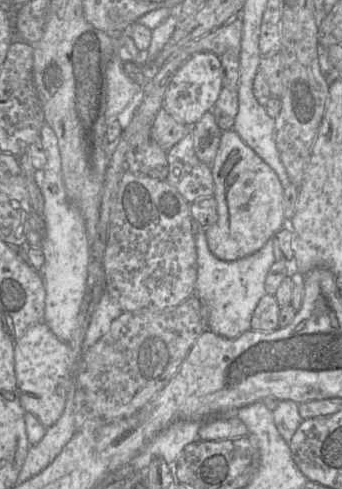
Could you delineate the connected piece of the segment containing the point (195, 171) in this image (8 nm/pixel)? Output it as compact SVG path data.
M189 132L167 151L166 181L190 204L214 195L211 166L201 162L194 151L193 135Z

